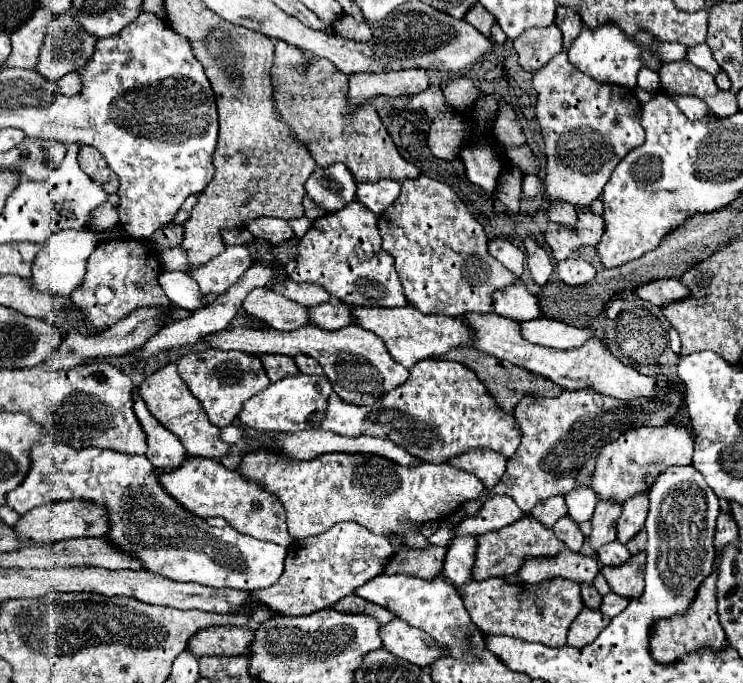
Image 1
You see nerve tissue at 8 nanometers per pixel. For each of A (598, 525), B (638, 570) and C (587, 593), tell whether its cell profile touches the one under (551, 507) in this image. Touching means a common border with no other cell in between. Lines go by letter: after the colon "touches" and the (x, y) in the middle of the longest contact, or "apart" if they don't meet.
A: apart
B: apart
C: apart

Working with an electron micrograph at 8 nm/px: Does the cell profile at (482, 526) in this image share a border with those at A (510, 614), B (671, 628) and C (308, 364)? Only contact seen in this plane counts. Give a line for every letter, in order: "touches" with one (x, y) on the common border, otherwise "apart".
A: apart
B: apart
C: apart

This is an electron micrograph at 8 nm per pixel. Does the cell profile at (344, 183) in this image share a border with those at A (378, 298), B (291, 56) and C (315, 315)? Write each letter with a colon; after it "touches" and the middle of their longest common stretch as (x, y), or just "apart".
A: touches (341, 208)
B: touches (345, 167)
C: apart

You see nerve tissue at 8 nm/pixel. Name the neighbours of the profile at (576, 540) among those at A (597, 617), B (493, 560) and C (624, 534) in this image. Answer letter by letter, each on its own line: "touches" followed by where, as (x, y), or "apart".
A: apart
B: touches (558, 538)
C: apart

